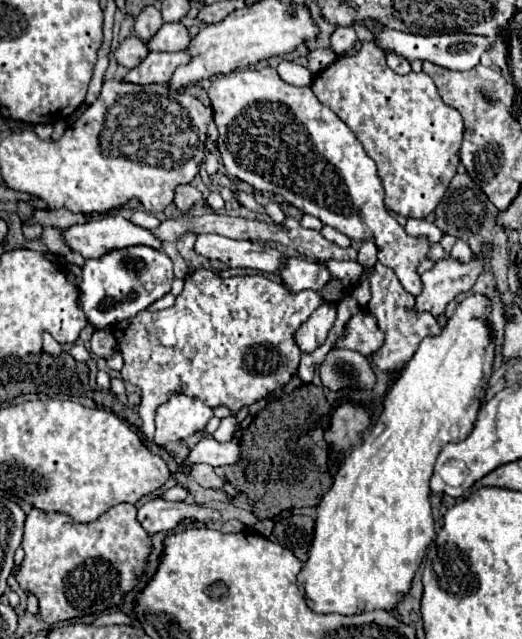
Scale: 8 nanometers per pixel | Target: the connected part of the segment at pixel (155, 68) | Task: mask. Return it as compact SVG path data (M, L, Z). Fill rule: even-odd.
M150 52L136 68L124 76L124 80L132 84L164 84L180 64L188 62L188 52Z

